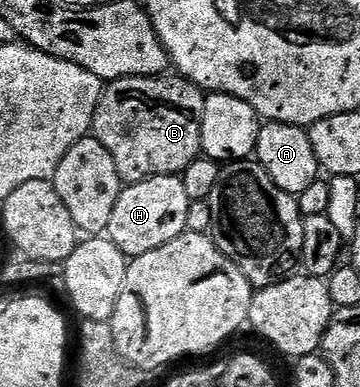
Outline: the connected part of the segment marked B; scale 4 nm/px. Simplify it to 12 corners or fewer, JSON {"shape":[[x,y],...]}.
{"shape":[[174,74],[112,80],[92,136],[126,184],[202,151],[206,96]]}

